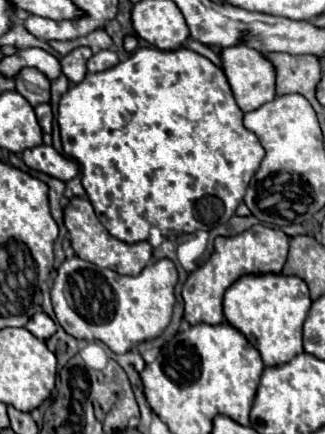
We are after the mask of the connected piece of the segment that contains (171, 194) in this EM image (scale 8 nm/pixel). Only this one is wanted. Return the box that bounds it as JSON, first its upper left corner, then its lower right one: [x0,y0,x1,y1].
[58,48,264,244]

